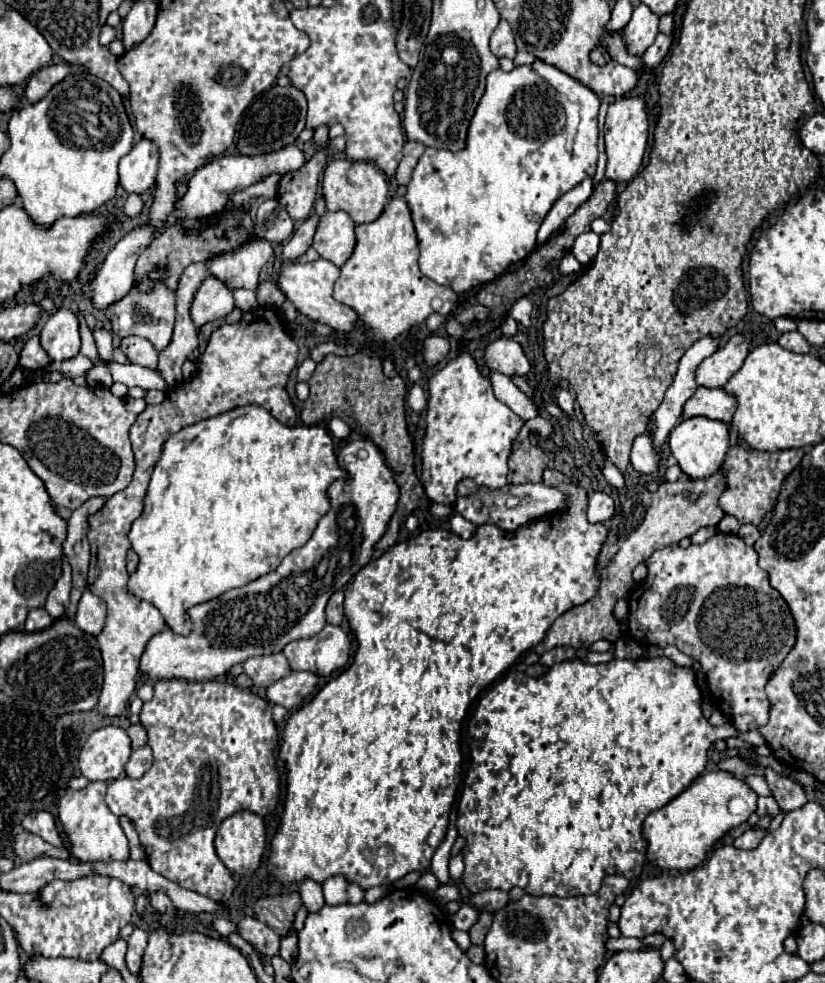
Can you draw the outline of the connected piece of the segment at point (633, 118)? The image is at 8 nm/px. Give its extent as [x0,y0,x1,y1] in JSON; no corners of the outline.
[604,96,648,184]

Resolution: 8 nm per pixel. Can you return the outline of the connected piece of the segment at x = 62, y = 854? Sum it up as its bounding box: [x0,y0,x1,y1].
[12,832,70,862]

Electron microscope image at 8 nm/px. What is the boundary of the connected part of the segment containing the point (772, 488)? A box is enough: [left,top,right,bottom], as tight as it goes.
[718,442,804,524]

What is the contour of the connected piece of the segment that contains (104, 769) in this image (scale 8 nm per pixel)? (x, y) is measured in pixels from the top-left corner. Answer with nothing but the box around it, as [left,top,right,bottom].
[80,726,130,780]

